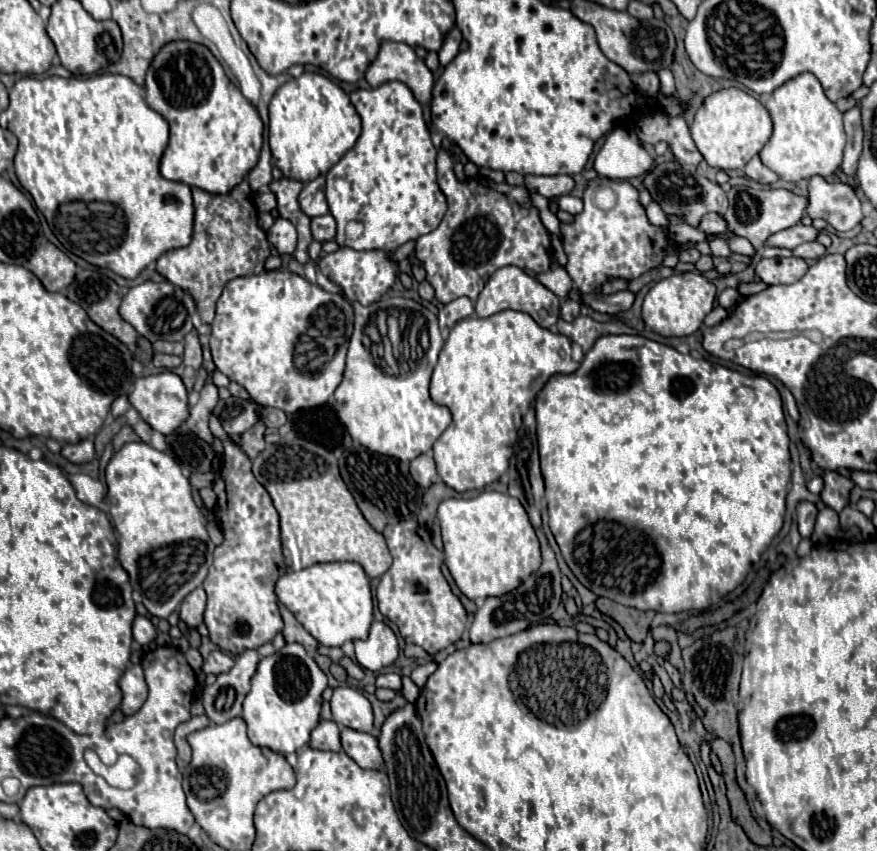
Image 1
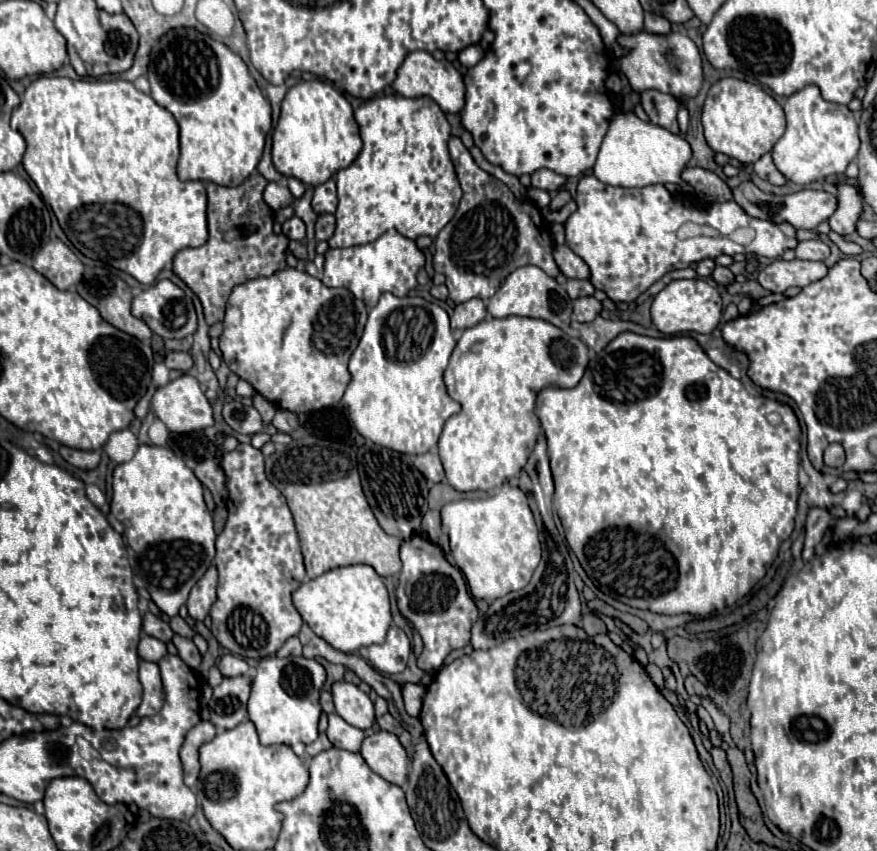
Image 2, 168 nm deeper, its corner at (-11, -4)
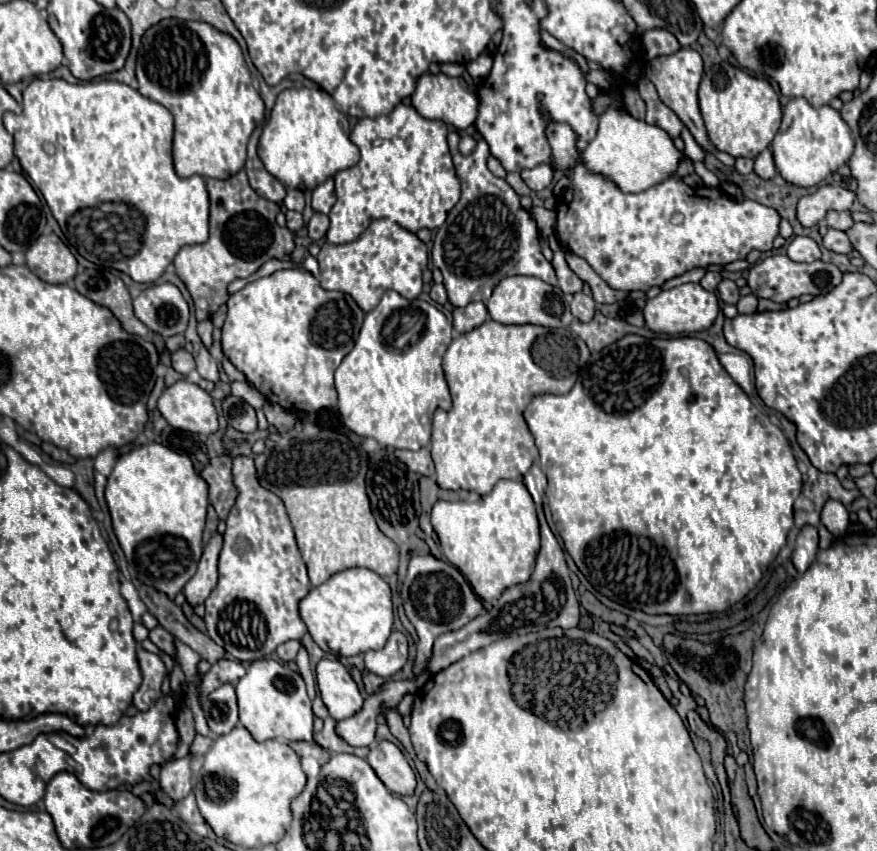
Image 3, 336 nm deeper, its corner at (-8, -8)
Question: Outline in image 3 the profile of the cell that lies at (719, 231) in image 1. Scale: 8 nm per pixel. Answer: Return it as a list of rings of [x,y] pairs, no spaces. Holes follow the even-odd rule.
[[[578,164],[572,170],[572,186],[564,192],[560,204],[556,206],[556,214],[556,236],[560,246],[566,246],[570,252],[584,258],[598,272],[598,276],[616,290],[648,290],[652,286],[662,286],[666,280],[682,276],[698,266],[726,266],[734,260],[744,260],[750,250],[772,250],[780,224],[780,216],[774,208],[762,206],[754,200],[736,202],[720,188],[690,188],[678,174],[668,176],[644,192],[628,194],[622,192],[610,178],[588,170],[584,164]],[[674,212],[684,216],[684,222],[678,226],[670,222]],[[604,258],[610,260],[608,266],[604,266]]]

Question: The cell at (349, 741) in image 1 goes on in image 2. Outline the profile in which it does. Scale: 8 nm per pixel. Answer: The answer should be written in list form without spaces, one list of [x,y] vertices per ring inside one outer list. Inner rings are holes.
[[[367,732],[361,744],[361,756],[367,766],[397,786],[405,786],[409,760],[405,748],[391,732]]]

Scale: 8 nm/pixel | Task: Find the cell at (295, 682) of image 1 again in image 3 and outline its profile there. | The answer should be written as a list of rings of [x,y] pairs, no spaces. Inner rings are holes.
[[[272,658],[252,662],[244,678],[240,678],[240,682],[236,684],[236,698],[240,722],[254,740],[312,740],[312,700],[306,694],[306,684],[302,676],[298,672],[292,672],[286,664]]]

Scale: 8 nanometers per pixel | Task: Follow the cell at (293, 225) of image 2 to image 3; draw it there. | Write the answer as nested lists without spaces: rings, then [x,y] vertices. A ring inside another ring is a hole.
[[[288,210],[288,212],[286,212],[286,226],[288,226],[292,232],[300,230],[300,228],[304,226],[302,214],[300,214],[300,212],[294,212],[294,210]]]

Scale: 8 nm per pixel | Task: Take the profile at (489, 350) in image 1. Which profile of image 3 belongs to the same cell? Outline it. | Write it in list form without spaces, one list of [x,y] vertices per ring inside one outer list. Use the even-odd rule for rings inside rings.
[[[488,320],[452,340],[444,354],[444,374],[452,394],[452,408],[438,408],[434,412],[430,442],[438,486],[446,490],[474,490],[478,494],[490,494],[498,480],[522,478],[538,458],[534,438],[524,424],[524,408],[538,394],[566,394],[574,386],[578,378],[578,348],[562,328],[552,330],[532,324],[506,326]]]

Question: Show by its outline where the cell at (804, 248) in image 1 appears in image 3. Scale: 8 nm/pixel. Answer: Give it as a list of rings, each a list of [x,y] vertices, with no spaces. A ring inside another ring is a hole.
[[[794,236],[786,248],[788,258],[794,262],[814,262],[820,260],[818,244],[808,236]]]

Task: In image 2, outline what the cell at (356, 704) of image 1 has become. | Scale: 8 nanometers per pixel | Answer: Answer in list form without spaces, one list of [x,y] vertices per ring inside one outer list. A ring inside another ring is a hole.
[[[337,682],[333,684],[335,712],[351,726],[369,730],[375,724],[375,708],[371,698],[355,684]]]

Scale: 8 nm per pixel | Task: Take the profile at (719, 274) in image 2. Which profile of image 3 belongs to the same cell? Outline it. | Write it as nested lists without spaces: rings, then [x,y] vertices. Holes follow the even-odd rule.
[[[722,280],[720,286],[718,286],[718,294],[720,294],[720,300],[724,304],[736,304],[740,294],[738,294],[738,286],[732,282],[732,280]]]

